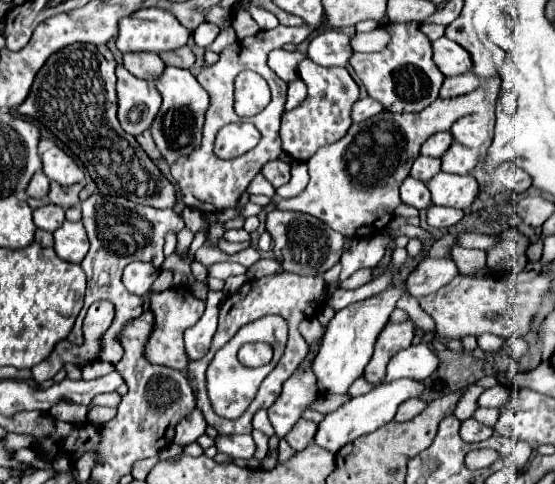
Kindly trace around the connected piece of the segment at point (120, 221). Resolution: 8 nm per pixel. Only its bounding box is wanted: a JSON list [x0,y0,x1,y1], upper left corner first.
[68,194,184,365]

